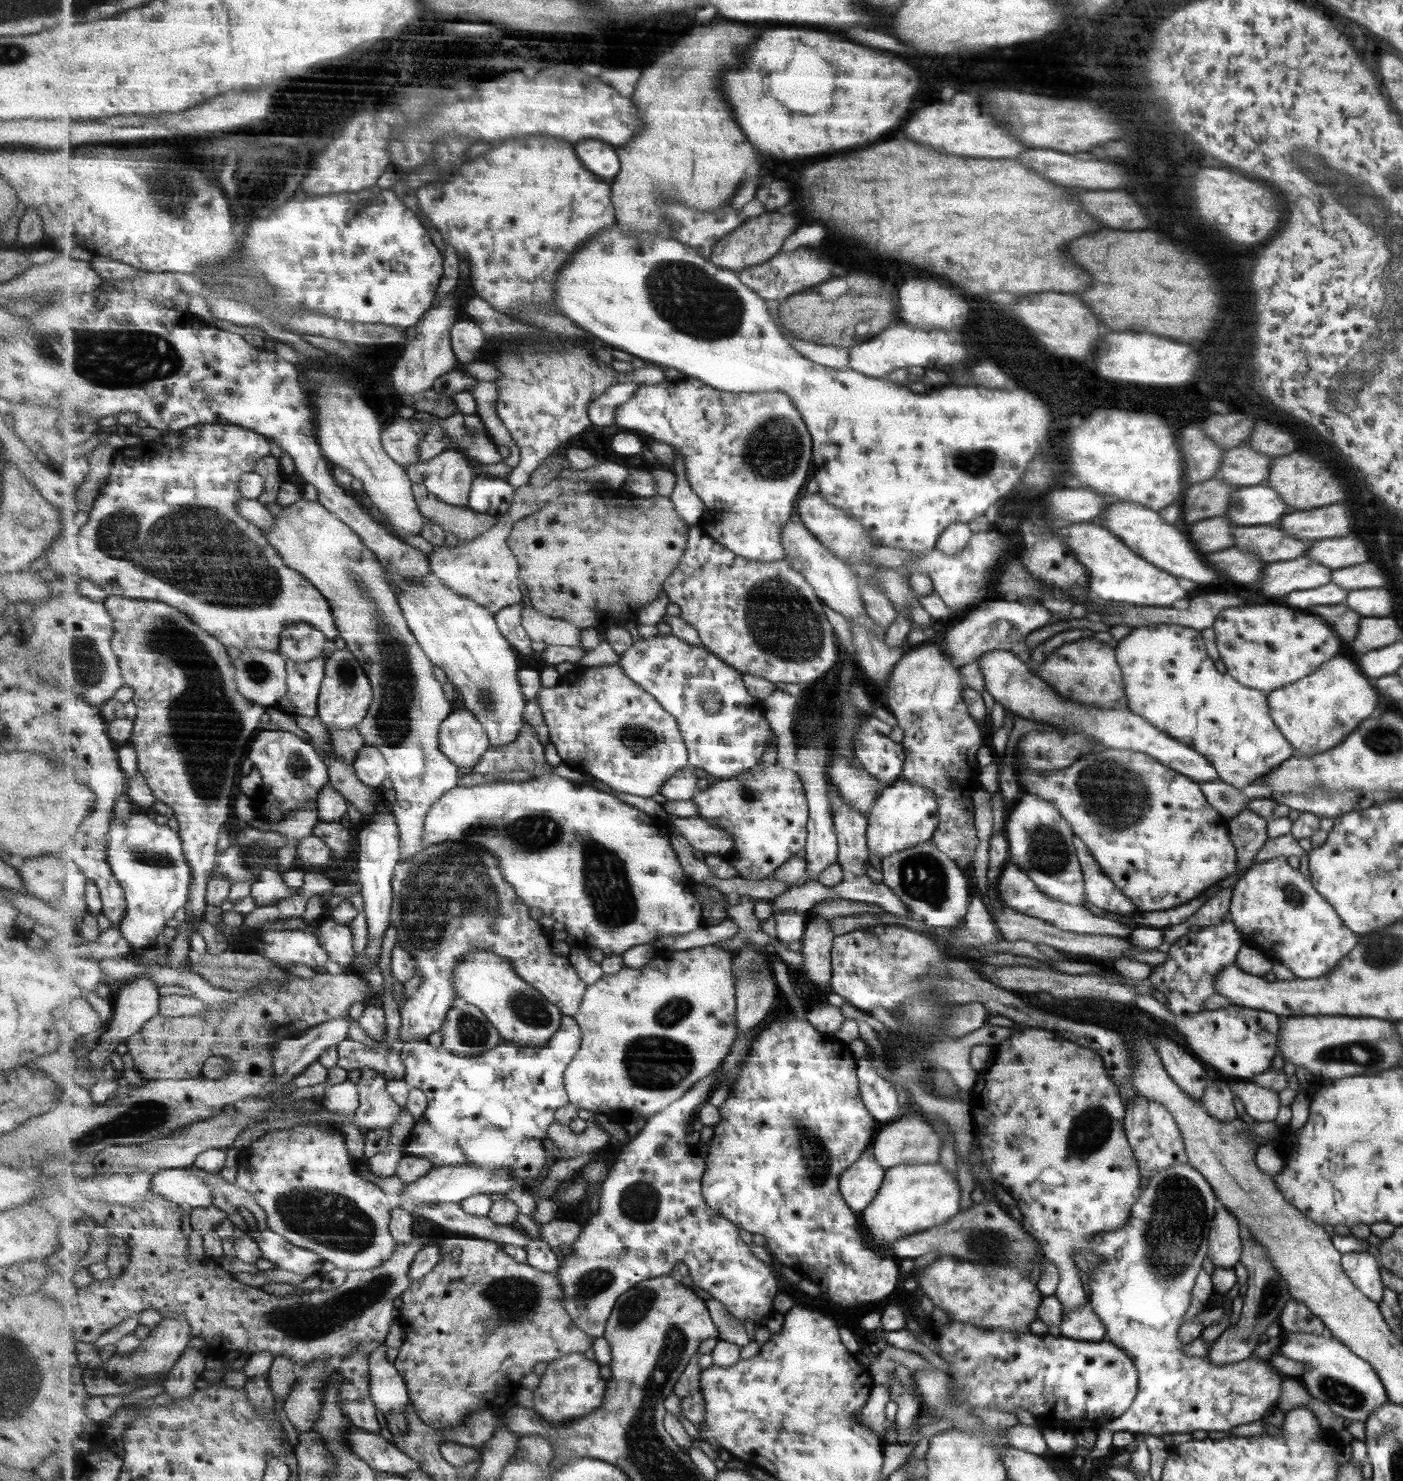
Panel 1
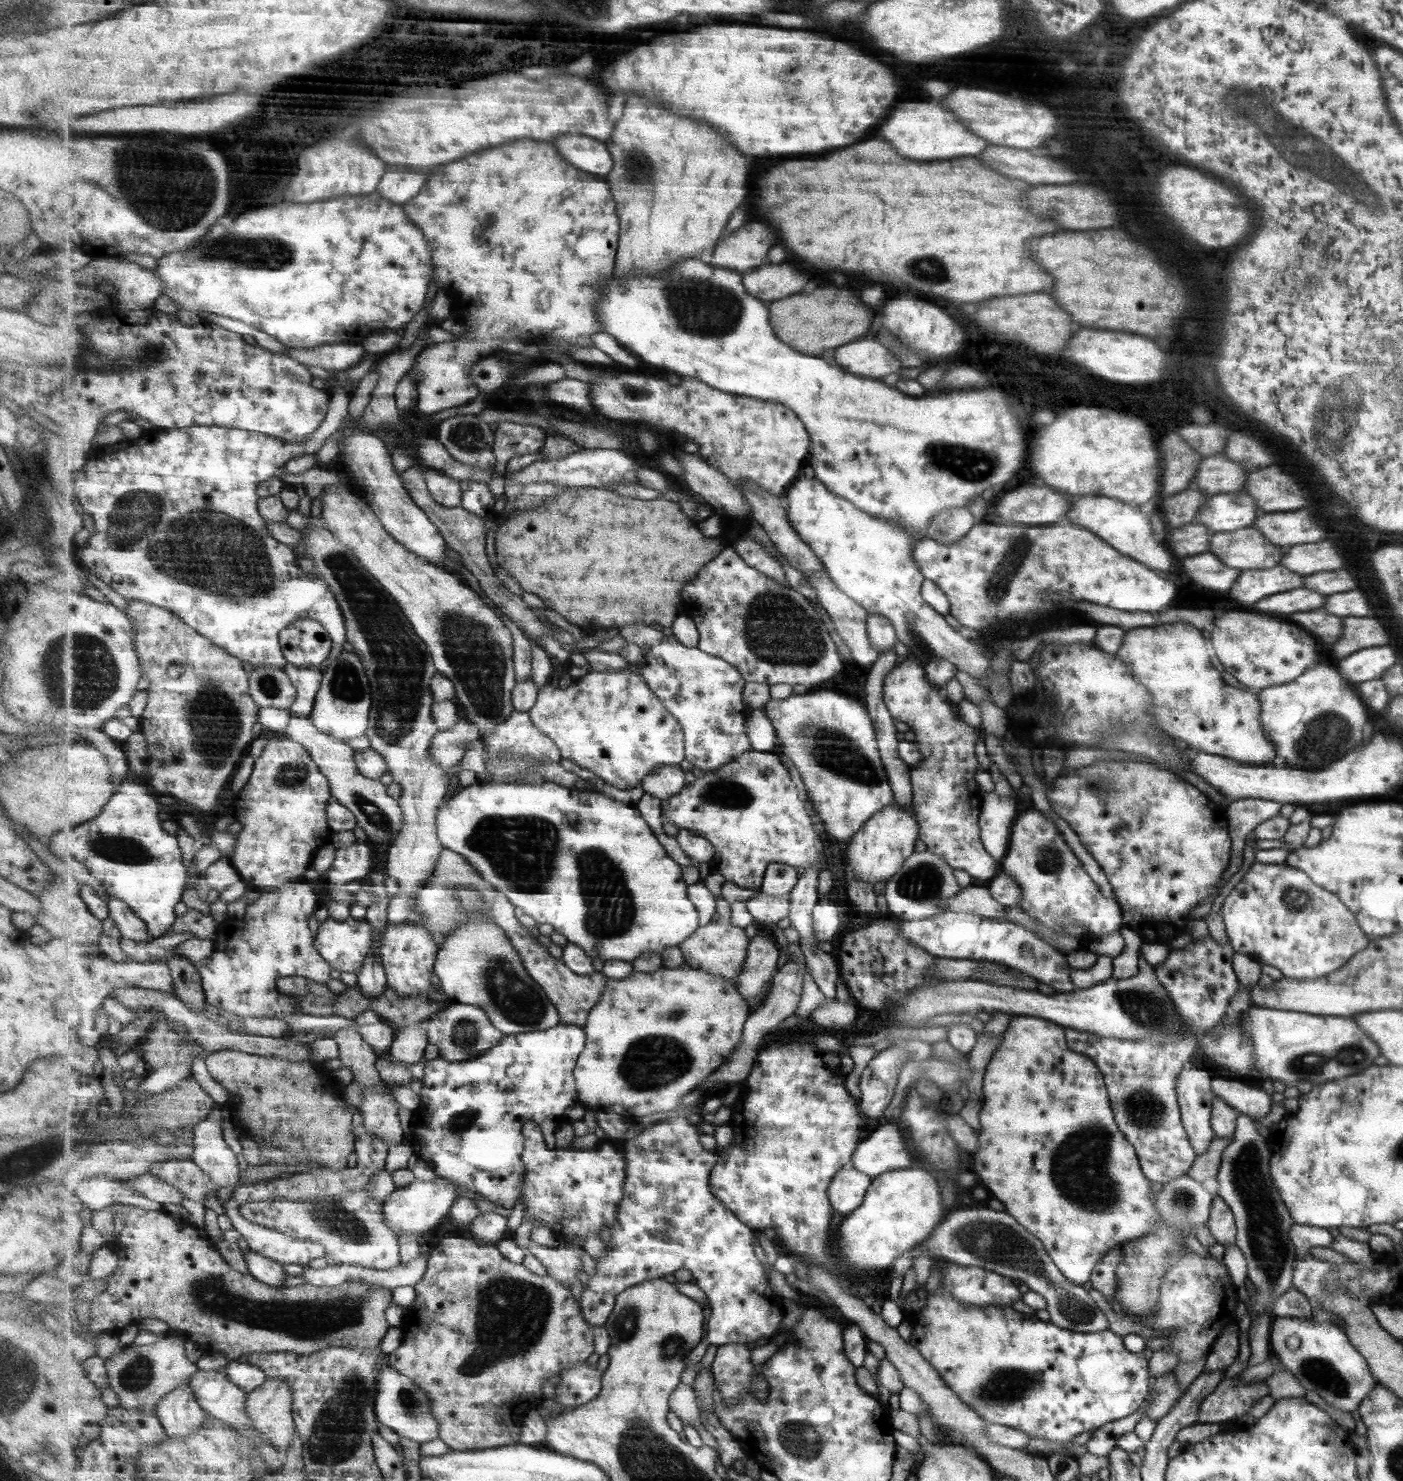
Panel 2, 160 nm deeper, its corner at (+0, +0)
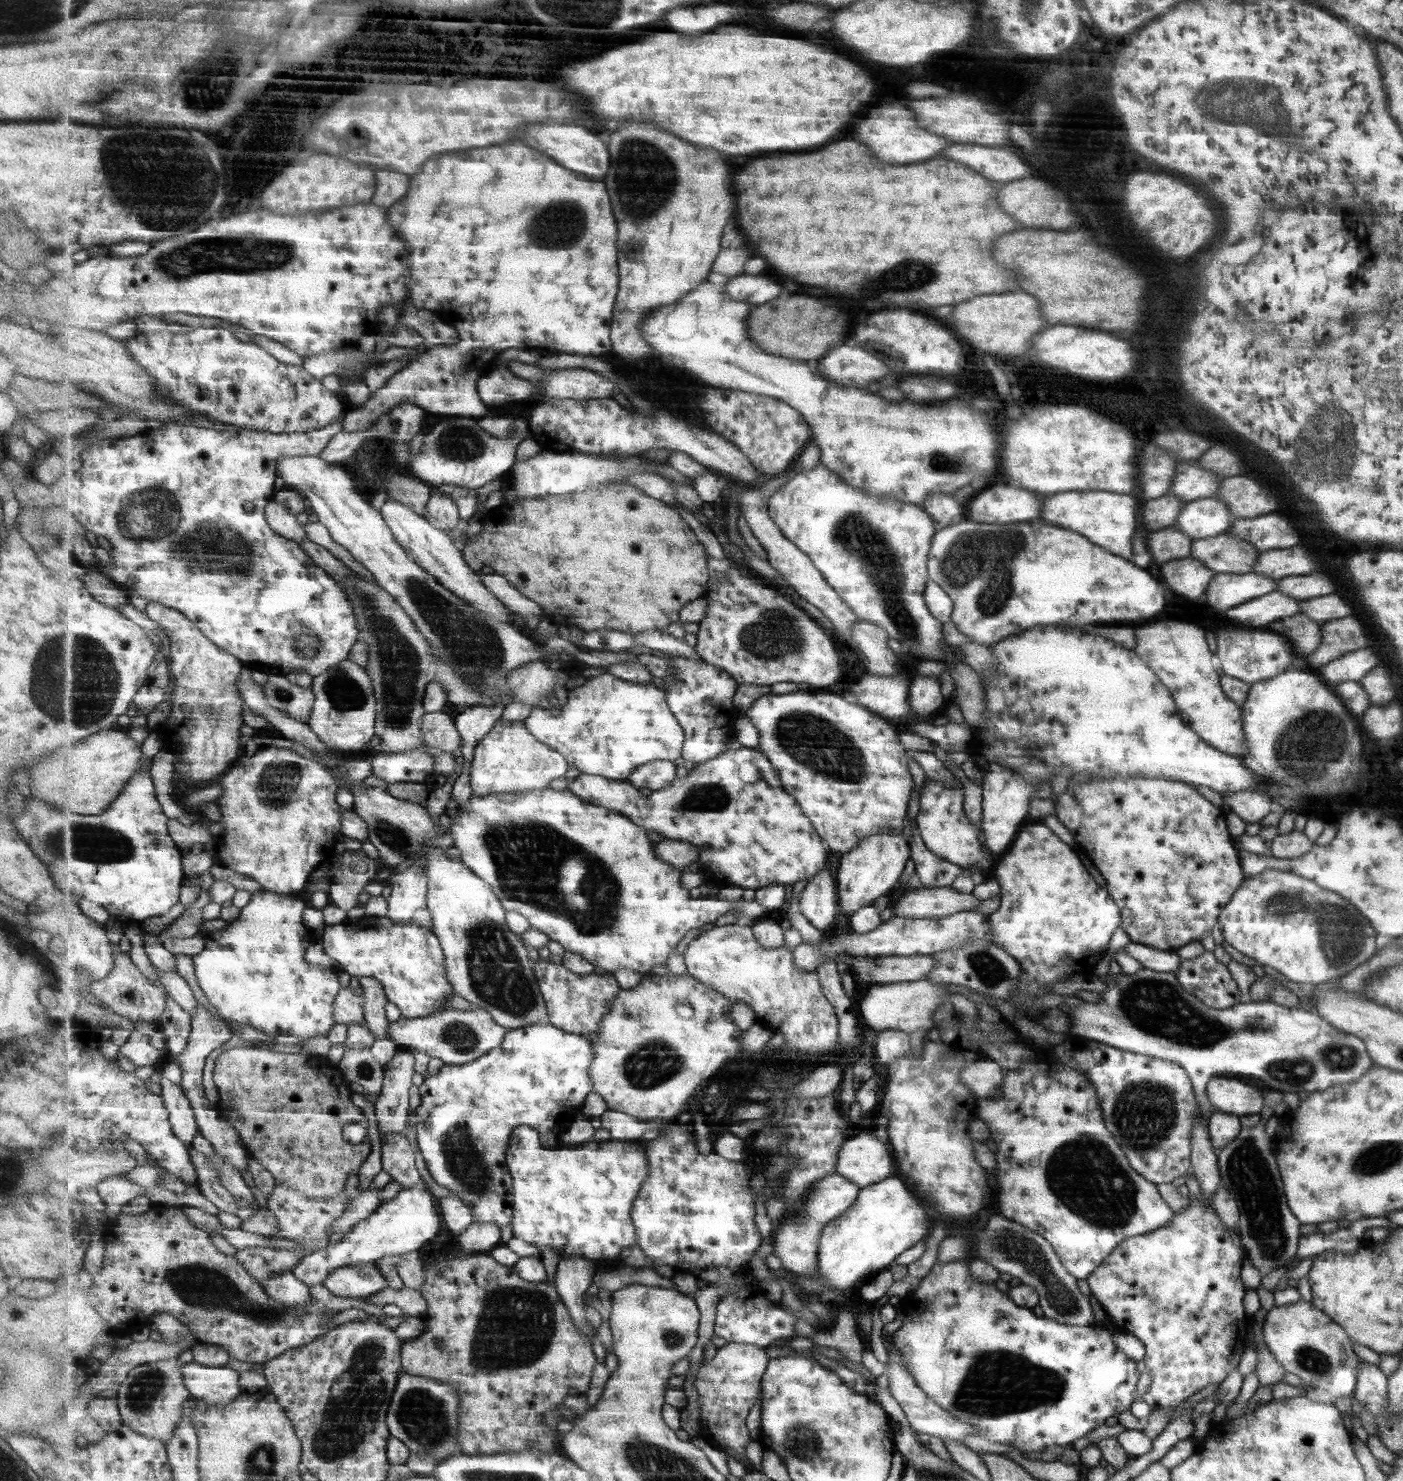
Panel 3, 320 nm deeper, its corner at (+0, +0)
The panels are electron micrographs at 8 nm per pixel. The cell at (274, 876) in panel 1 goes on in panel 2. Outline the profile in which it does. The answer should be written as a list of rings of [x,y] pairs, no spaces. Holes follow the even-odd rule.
[[[305,880],[301,882],[289,882],[289,884],[284,884],[281,888],[276,888],[276,890],[261,891],[260,899],[255,902],[255,904],[250,904],[246,907],[245,915],[242,919],[227,917],[221,922],[217,938],[213,941],[213,952],[204,960],[202,965],[196,966],[202,978],[202,985],[206,992],[207,1002],[213,1006],[217,1006],[219,1009],[225,1009],[237,1016],[242,1016],[242,1018],[278,1018],[278,1014],[299,1011],[298,1008],[300,1008],[300,1006],[298,1004],[300,1004],[300,1002],[298,998],[289,995],[281,995],[278,991],[278,980],[289,976],[301,976],[314,980],[319,984],[325,984],[327,980],[331,978],[331,970],[334,969],[327,960],[321,956],[319,949],[315,946],[313,932],[309,930],[309,918],[314,914],[313,907],[316,903],[317,896],[318,894],[311,883]]]

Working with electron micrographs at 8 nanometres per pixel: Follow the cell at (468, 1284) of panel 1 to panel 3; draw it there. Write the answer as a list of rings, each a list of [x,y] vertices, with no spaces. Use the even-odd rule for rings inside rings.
[[[476,1253],[467,1258],[452,1258],[439,1265],[434,1262],[434,1258],[429,1258],[426,1262],[426,1281],[421,1292],[427,1299],[429,1310],[425,1317],[420,1319],[425,1322],[427,1330],[417,1339],[409,1339],[402,1348],[402,1365],[404,1372],[415,1376],[431,1377],[453,1385],[462,1398],[460,1404],[460,1450],[466,1455],[491,1456],[493,1454],[515,1454],[526,1450],[538,1450],[547,1454],[562,1454],[562,1444],[560,1433],[557,1429],[552,1429],[547,1423],[545,1414],[554,1411],[557,1404],[565,1404],[566,1398],[571,1396],[573,1390],[579,1394],[587,1392],[591,1386],[591,1376],[593,1368],[597,1364],[597,1356],[593,1352],[590,1338],[587,1338],[580,1330],[574,1320],[567,1305],[562,1301],[557,1287],[551,1286],[548,1282],[529,1282],[525,1280],[514,1267],[507,1267],[499,1264],[490,1254]],[[435,1340],[442,1341],[441,1345]]]

